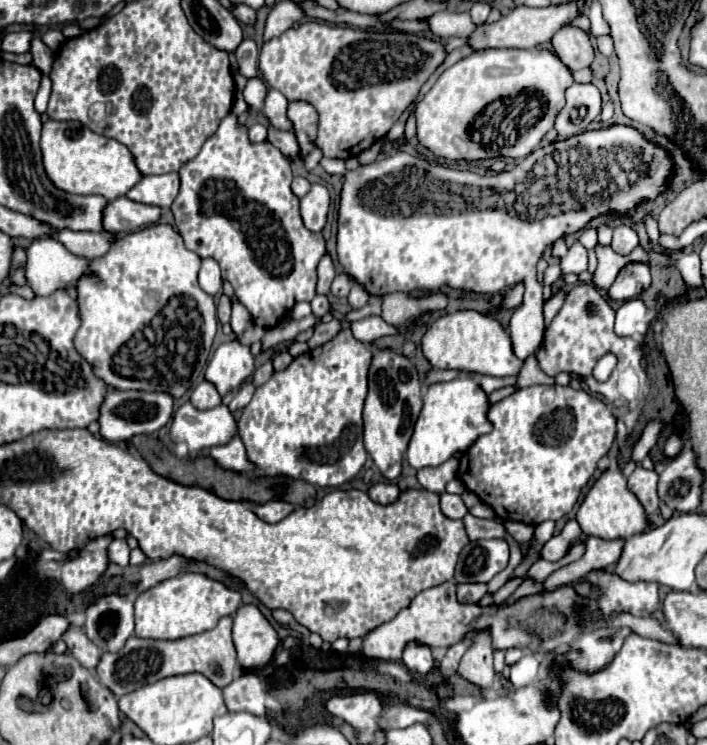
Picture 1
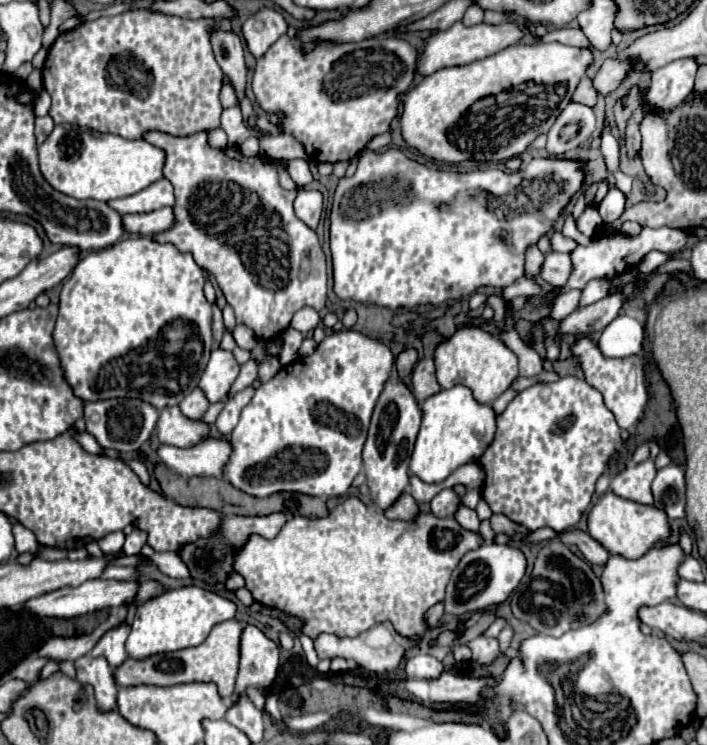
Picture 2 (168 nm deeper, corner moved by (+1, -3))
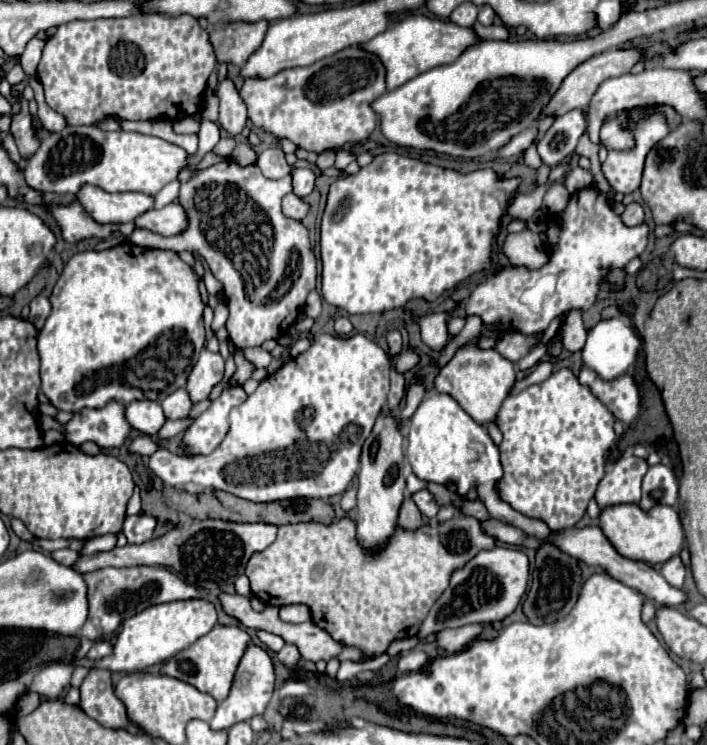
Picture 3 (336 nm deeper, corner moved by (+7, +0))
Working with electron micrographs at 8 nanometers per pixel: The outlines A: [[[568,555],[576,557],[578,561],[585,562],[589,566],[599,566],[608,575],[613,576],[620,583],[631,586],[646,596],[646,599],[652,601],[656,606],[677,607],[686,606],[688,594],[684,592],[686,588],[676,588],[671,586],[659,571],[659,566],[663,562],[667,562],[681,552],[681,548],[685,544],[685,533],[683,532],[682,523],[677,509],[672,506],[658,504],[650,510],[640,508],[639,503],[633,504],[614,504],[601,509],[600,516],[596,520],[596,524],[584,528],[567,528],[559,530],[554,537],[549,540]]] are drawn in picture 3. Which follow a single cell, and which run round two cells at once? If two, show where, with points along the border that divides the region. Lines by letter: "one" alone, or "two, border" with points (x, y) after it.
A: two, border (596, 523), (609, 543), (621, 555), (658, 566)

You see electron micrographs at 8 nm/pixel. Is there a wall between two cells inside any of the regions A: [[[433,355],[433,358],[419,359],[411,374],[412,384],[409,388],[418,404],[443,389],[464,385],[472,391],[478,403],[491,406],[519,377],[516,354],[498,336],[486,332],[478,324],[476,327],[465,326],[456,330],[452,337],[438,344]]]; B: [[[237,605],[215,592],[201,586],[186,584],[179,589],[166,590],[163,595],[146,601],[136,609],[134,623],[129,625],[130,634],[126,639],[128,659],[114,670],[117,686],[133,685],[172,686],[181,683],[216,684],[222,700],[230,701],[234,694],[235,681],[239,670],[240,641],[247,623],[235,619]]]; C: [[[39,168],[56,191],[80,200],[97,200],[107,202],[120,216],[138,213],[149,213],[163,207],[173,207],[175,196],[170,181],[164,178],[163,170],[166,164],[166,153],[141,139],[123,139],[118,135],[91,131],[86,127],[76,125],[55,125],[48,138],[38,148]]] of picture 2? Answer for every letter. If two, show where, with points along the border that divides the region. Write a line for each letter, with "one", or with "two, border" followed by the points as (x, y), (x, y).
A: two, border (433, 358), (435, 377), (441, 389)
B: two, border (233, 618), (216, 624), (196, 646), (153, 654), (141, 660), (128, 658)
C: two, border (163, 178), (155, 180), (132, 194), (113, 198), (107, 202)

